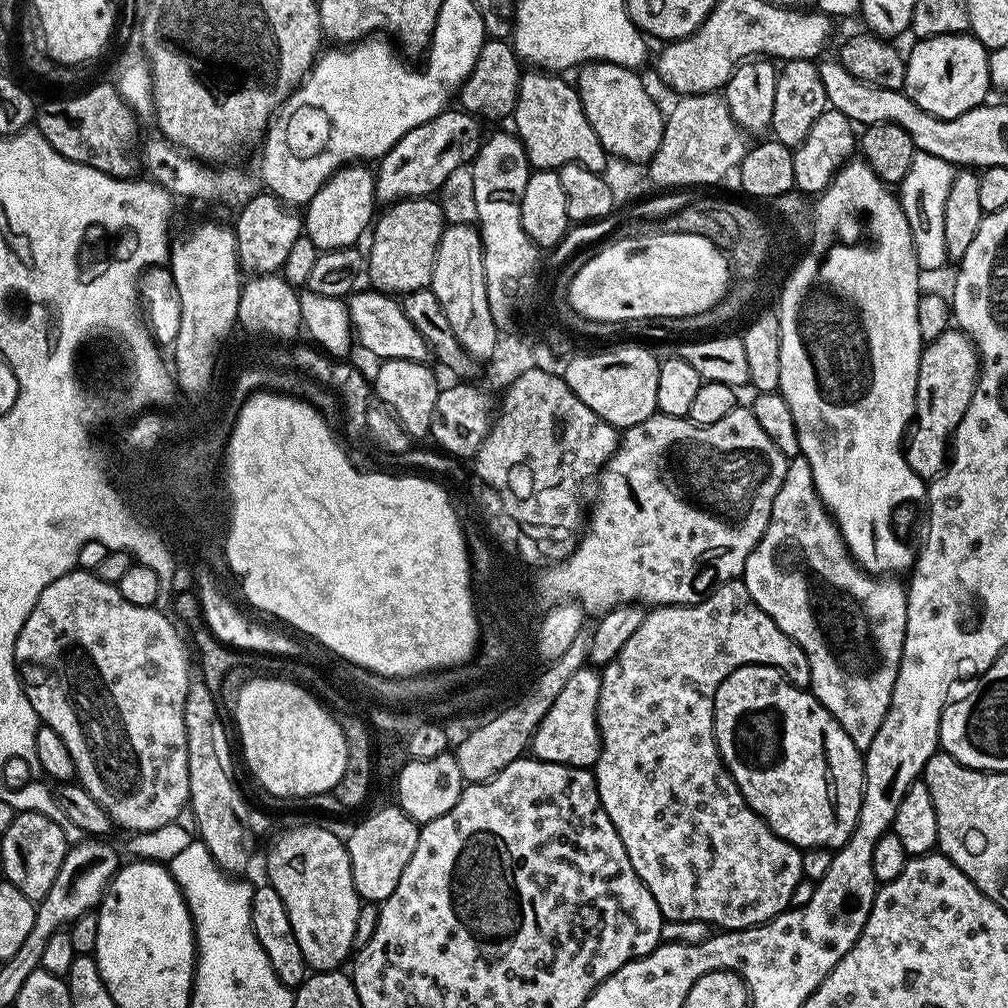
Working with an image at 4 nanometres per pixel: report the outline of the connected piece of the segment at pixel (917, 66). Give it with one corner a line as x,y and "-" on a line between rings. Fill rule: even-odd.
942,34
941,36
925,36
915,41
916,45
906,56
906,78
903,92
926,114
934,114
938,118
958,118
958,114
966,114
966,110
974,110
989,99
990,70
988,69
989,49
982,41
971,34

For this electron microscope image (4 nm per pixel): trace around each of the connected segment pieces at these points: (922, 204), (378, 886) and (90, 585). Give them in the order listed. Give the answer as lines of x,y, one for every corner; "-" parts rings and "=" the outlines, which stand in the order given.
917,152
906,178
898,185
898,199
904,208
906,222
910,222
916,261
925,273
949,263
942,217
946,214
946,194
950,194
953,175
954,165
950,162
942,158
934,158
934,154
=
399,806
380,808
372,812
349,836
346,836
348,857
352,863
352,877
356,892
364,902
382,902
394,894
406,862
414,858
421,825
410,819
=
73,570
62,574
38,598
34,610
26,618
22,630
16,639
16,670
20,673
20,683
24,685
24,693
34,706
37,717
62,738
66,750
70,750
70,758
76,767
76,776
84,789
92,795
94,802
110,814
113,825
117,829
125,828
128,834
156,831
159,827
179,821
180,811
185,811
188,804
188,751
186,750
186,694
191,686
194,673
188,665
188,648
185,637
176,633
177,625
171,619
167,620
161,609
153,606
134,606
134,602
126,602
122,598
117,585
98,578
92,570

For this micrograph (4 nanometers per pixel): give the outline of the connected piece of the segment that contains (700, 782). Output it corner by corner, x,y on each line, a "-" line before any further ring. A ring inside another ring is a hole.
737,578
726,582
721,588
716,588
708,597
697,604
669,604
667,606
656,606
645,615
642,626
638,626
638,630
634,630
634,635
626,642
626,646
622,646
619,652
609,664
603,665
602,675
600,677
600,708
596,712
596,722
600,725
600,757
597,758
594,765
594,775
596,777
596,789
598,790
598,798
602,802
604,812
610,818
612,825
618,830
618,834
622,838
622,846
626,846
626,854
630,858
630,862
634,866
634,870
638,874
638,878
642,878
642,882
646,886
646,890
650,890
650,894
654,894
654,902
658,902
658,910
664,916
665,920
693,920
694,922
706,922
709,926
716,930
735,930
737,928
754,928
758,924
766,924
773,920
775,916
779,916
792,903
792,895
794,894
794,886
798,886
804,875
802,870
802,852
790,842
786,842
782,838
778,838
778,834
774,834
774,830
770,830
770,826
764,819
755,812
751,806
744,800
744,795
738,790
738,786
734,782
732,775
726,771
724,759
720,757
720,751
716,745
716,735
714,734
714,698
718,686
731,674
734,669
741,668
747,664
767,664
770,668
781,669
787,679
793,681
798,688
807,689
812,683
812,675
810,674
810,662
804,651
790,639
790,637
773,622
768,615
750,598
750,590
746,590
743,579

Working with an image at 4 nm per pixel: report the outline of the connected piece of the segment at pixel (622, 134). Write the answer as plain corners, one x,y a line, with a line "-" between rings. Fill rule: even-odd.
588,62
576,74
574,87
580,94
586,118
590,118
590,126
594,126
594,134
598,134
598,142
602,142
609,157
639,162
651,160
662,142
666,116
640,81
641,73
617,64

